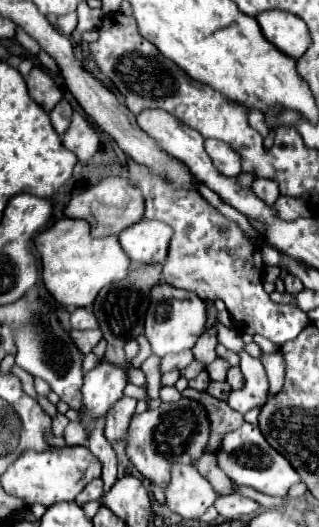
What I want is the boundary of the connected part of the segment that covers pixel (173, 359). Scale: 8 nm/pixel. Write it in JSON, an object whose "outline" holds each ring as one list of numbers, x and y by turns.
{"outline":[[186,350,186,352,182,352,182,354,166,356,166,358,162,358,162,362,160,362,160,372,166,374,166,372,170,372,170,370,182,370,182,368,186,368,192,360,194,360,194,356,192,356,190,350]]}

